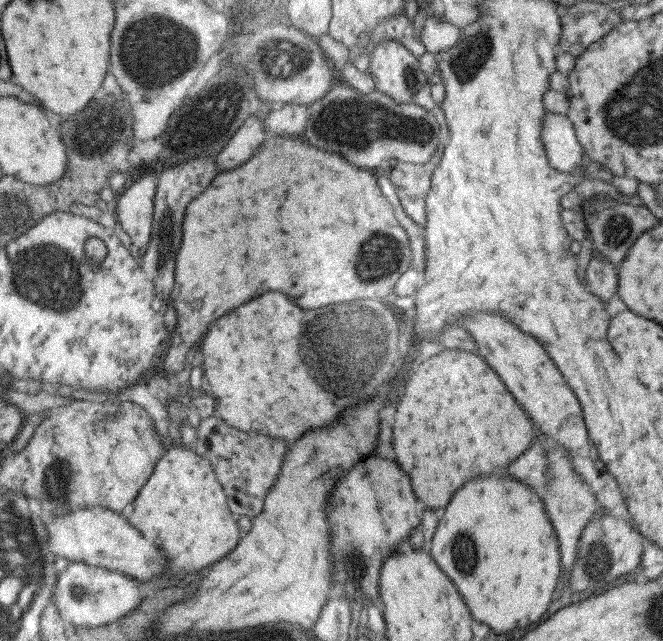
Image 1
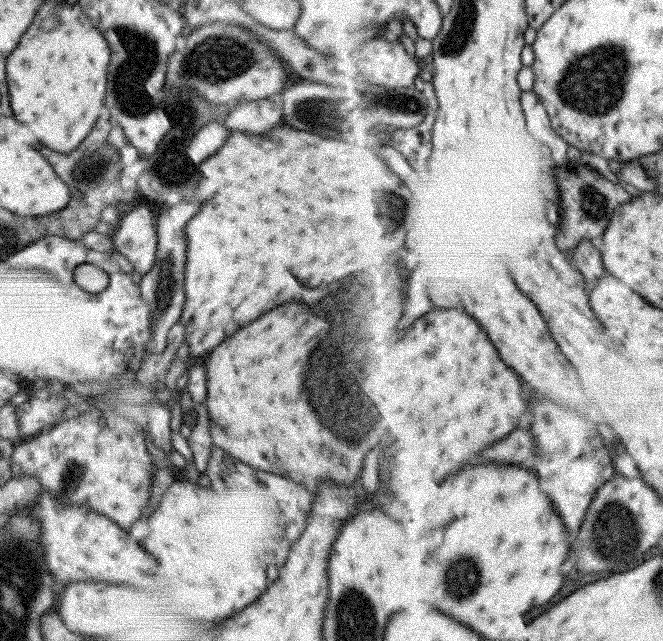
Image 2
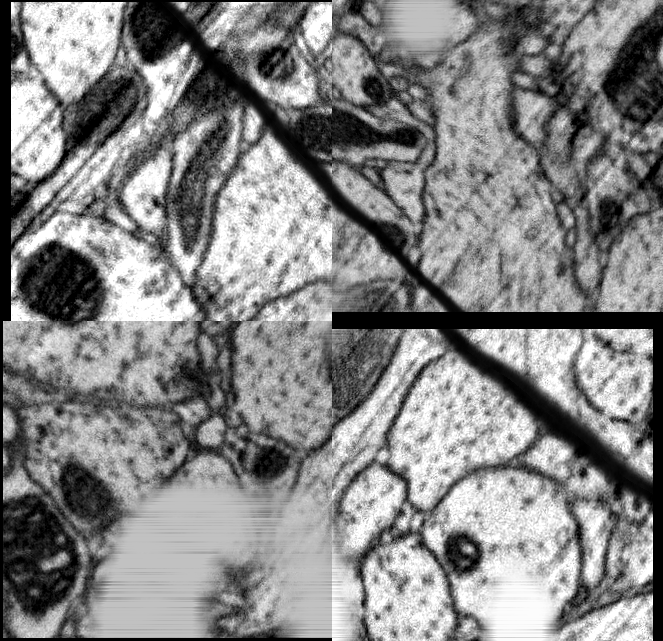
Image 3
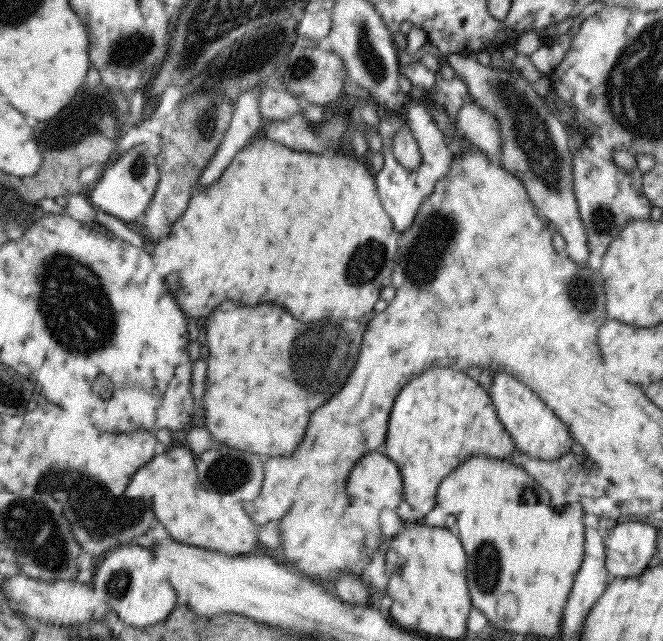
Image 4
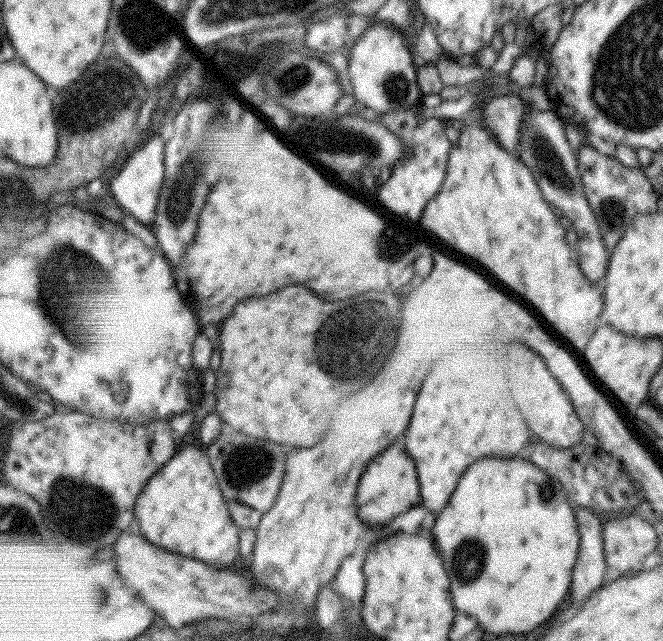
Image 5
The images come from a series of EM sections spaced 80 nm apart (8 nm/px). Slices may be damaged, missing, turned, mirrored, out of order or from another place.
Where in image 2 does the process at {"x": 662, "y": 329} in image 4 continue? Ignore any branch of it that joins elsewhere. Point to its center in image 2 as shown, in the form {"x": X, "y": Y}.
{"x": 641, "y": 328}

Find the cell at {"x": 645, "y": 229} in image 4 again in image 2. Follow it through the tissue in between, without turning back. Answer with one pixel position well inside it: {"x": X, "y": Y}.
{"x": 657, "y": 251}

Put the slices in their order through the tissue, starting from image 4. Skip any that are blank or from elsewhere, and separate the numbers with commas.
4, 5, 3, 1, 2

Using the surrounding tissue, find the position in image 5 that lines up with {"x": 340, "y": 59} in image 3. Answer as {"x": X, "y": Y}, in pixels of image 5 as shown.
{"x": 370, "y": 69}

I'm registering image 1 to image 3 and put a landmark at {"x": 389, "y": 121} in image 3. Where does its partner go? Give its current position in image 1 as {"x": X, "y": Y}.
{"x": 415, "y": 111}

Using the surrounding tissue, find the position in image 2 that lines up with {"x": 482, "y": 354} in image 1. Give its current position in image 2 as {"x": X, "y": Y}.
{"x": 477, "y": 321}

